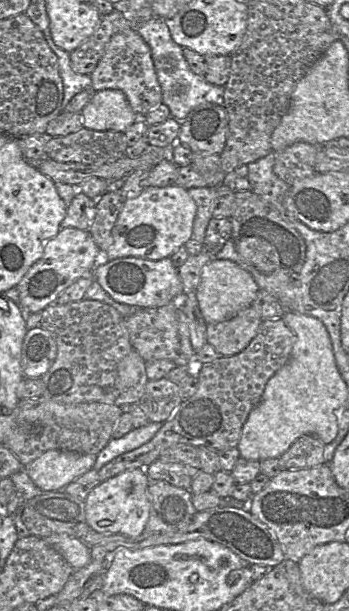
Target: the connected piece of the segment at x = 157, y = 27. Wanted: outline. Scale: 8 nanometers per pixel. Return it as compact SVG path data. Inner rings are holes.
M154 17L146 22L138 22L135 30L151 49L157 79L162 89L162 103L170 109L171 117L182 122L191 111L204 103L224 106L224 87L210 84L191 71L183 56L183 48L172 39L164 20Z

